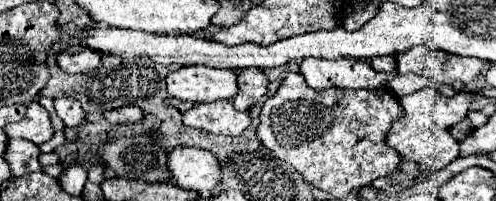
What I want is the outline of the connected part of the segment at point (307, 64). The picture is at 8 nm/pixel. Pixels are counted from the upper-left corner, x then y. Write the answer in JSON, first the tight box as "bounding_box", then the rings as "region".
{"bounding_box":[301,58,395,90],"region":[[[305,58],[301,62],[301,74],[313,90],[327,88],[383,88],[393,80],[395,72],[373,72],[369,64],[353,58]]]}

